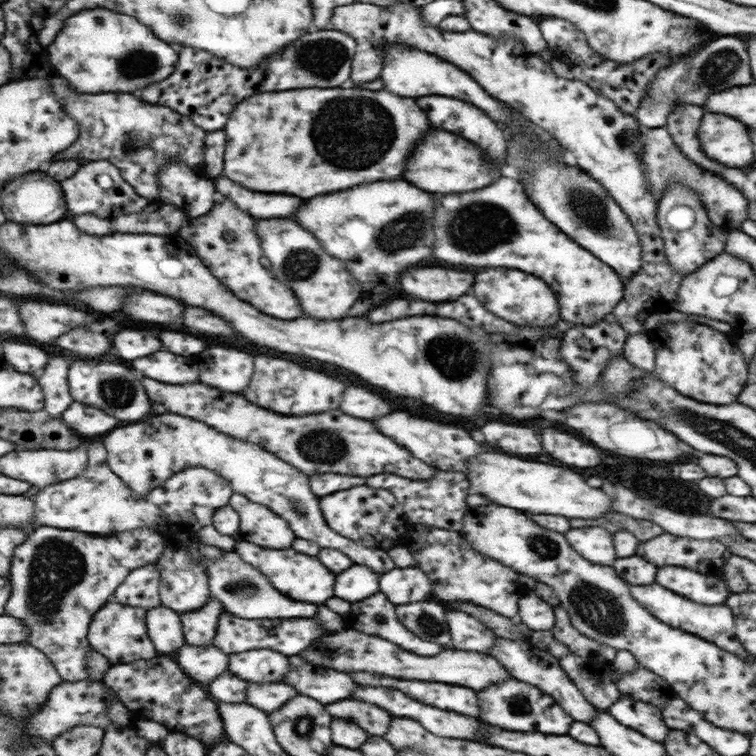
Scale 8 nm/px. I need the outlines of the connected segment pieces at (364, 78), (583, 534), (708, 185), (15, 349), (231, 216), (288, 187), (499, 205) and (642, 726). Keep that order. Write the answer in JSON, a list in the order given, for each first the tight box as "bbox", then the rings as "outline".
[{"bbox":[350,47,384,86],"outline":[[[361,47],[354,55],[350,80],[354,86],[380,78],[384,65],[384,54],[373,47]]]},{"bbox":[566,528,616,566],"outline":[[[576,528],[566,534],[572,540],[572,548],[580,552],[586,560],[610,566],[616,560],[616,550],[612,534],[604,528]]]},{"bbox":[642,127,749,231],"outline":[[[666,127],[652,129],[643,140],[645,152],[642,160],[647,169],[651,190],[655,193],[657,201],[663,196],[664,190],[667,190],[668,186],[676,181],[682,181],[702,197],[703,204],[710,213],[711,221],[715,226],[726,231],[728,228],[738,229],[743,226],[744,222],[747,222],[749,201],[743,192],[723,178],[716,177],[714,173],[699,168],[678,148]]]},{"bbox":[6,342,50,375],"outline":[[[6,342],[6,358],[8,362],[20,372],[31,375],[39,375],[50,364],[50,354],[42,348],[36,348],[32,344],[20,344],[20,342]]]},{"bbox":[179,195,306,320],"outline":[[[220,195],[214,211],[191,218],[181,228],[179,235],[186,237],[188,243],[198,249],[212,273],[220,277],[240,300],[248,300],[248,304],[256,304],[256,308],[268,312],[268,316],[276,316],[282,320],[306,316],[298,298],[292,294],[292,288],[273,275],[270,276],[269,270],[266,270],[267,264],[260,257],[261,246],[255,231],[256,220],[234,204],[228,196]]]},{"bbox":[224,87,431,198],"outline":[[[336,87],[263,92],[239,102],[228,118],[224,174],[256,192],[280,192],[300,198],[380,180],[402,180],[408,158],[430,128],[431,120],[424,109],[416,106],[415,99],[384,89]]]},{"bbox":[434,177,626,325],"outline":[[[502,177],[486,188],[466,193],[435,194],[434,258],[478,268],[516,268],[532,272],[558,294],[562,320],[592,325],[610,315],[626,294],[626,281],[583,245],[559,229],[530,200],[522,181]]]},{"bbox":[612,696,668,742],"outline":[[[622,696],[620,704],[612,708],[612,716],[620,720],[620,724],[627,725],[652,740],[664,742],[668,735],[668,726],[662,720],[662,714],[652,704],[634,700],[630,696]]]}]

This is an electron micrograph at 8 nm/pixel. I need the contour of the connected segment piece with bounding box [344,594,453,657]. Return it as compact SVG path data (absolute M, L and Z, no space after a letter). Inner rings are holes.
M384 594L372 596L372 600L352 604L352 610L344 616L344 624L346 628L354 628L372 636L384 636L384 640L392 640L394 644L400 644L400 648L408 648L408 652L420 652L420 656L437 656L446 649L453 649L451 645L440 646L434 642L426 642L408 632L396 620L394 608L396 606L390 604Z

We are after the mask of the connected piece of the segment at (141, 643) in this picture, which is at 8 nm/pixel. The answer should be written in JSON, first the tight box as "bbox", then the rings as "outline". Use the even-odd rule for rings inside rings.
{"bbox":[89,599,160,664],"outline":[[[116,599],[111,600],[95,615],[92,622],[89,639],[92,647],[110,660],[111,664],[132,664],[138,660],[152,660],[160,655],[153,639],[150,637],[147,617],[149,609],[130,606]]]}

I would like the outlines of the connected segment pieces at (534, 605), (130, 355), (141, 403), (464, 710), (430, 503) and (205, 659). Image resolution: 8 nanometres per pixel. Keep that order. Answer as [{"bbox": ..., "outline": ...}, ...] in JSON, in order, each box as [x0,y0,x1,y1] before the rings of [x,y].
[{"bbox":[518,590,555,631],"outline":[[[532,590],[532,594],[520,599],[518,619],[522,618],[522,624],[532,631],[548,631],[555,626],[554,610],[538,598],[538,594]]]},{"bbox":[116,330,162,360],"outline":[[[124,330],[116,336],[116,348],[122,358],[138,360],[162,350],[162,340],[144,330]]]},{"bbox":[71,360,152,420],"outline":[[[80,360],[71,365],[71,392],[76,401],[92,404],[96,408],[104,408],[112,412],[120,420],[142,420],[152,412],[152,400],[146,394],[146,386],[138,380],[136,372],[132,372],[124,364],[98,362],[98,360]]]},{"bbox":[350,672,480,718],"outline":[[[350,672],[352,676],[356,676],[356,680],[360,680],[362,686],[382,686],[382,688],[396,688],[400,692],[404,692],[406,696],[434,706],[434,708],[442,708],[448,712],[456,712],[464,714],[464,716],[472,716],[478,718],[480,712],[480,702],[478,696],[472,688],[464,688],[464,686],[450,686],[450,684],[438,684],[438,682],[422,682],[422,680],[396,680],[396,678],[388,678],[388,676],[372,676],[372,674],[364,674],[364,672]]]},{"bbox":[368,472,470,531],"outline":[[[438,472],[430,480],[410,480],[396,474],[374,474],[368,478],[368,486],[372,488],[388,488],[400,496],[400,504],[407,513],[411,524],[424,524],[432,528],[444,528],[450,531],[462,531],[462,518],[470,506],[466,496],[470,494],[470,482],[460,472]]]},{"bbox":[179,645,228,684],"outline":[[[215,645],[186,646],[179,652],[179,664],[200,684],[212,684],[228,670],[228,654]]]}]

